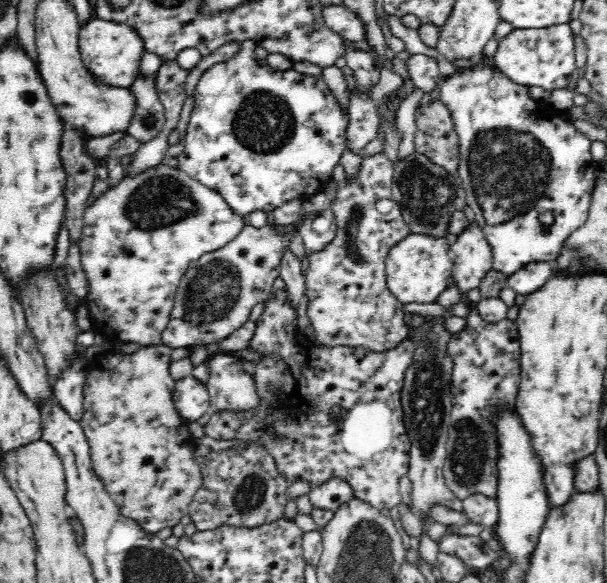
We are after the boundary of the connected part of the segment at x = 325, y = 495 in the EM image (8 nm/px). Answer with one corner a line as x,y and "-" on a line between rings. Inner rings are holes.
337,478
312,489
307,496
317,510
333,510
334,513
342,504
354,498
351,487

